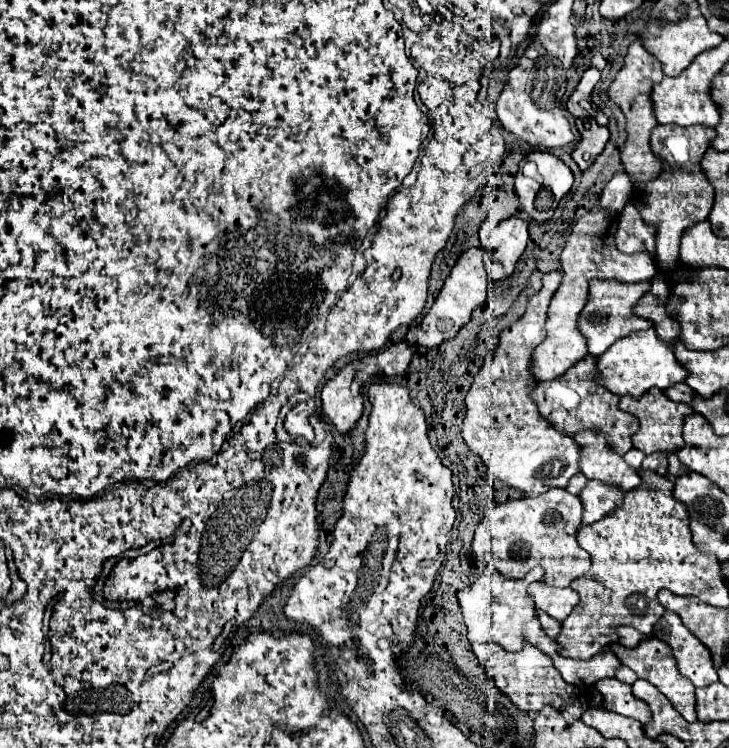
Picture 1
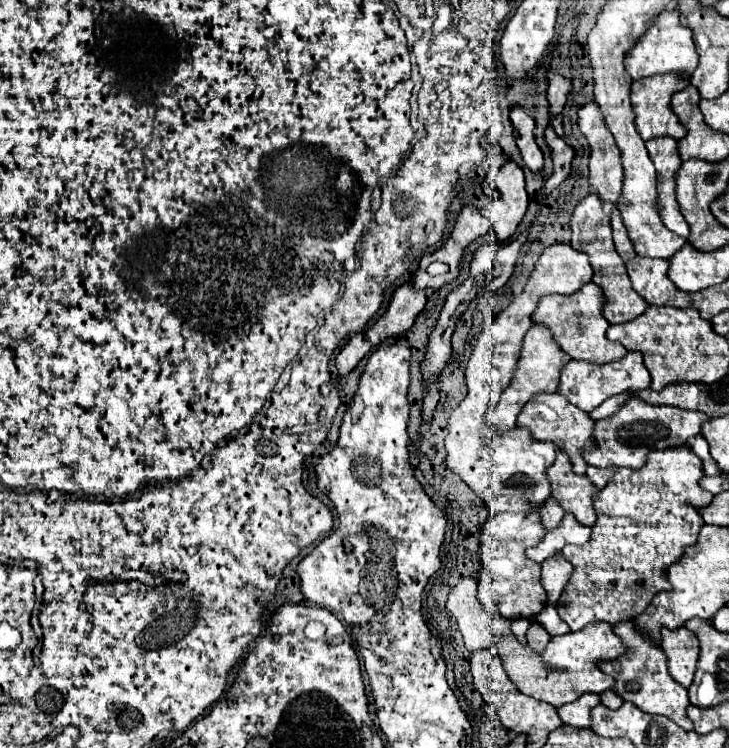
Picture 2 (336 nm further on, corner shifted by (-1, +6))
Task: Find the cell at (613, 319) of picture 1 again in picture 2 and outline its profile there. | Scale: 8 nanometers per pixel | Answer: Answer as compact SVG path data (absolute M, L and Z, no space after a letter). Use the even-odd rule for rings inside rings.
M589 281L577 293L543 297L537 313L533 315L533 321L547 325L551 329L555 341L559 343L559 347L573 359L585 359L585 361L593 361L593 363L609 363L609 361L621 359L627 353L627 349L615 341L609 341L605 335L609 329L609 323L603 317L605 303L607 303L607 297L599 289L599 285Z

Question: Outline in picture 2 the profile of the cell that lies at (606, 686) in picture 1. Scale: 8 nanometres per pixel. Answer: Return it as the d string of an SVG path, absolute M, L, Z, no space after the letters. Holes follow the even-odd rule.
M585 693L577 701L559 707L559 717L563 719L565 725L591 727L591 711L599 703L601 703L601 695L599 693Z

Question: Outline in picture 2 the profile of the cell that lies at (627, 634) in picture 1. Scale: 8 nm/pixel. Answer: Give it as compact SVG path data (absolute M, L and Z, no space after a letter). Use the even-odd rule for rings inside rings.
M463 577L449 593L447 609L457 619L457 627L463 635L465 647L469 651L479 649L497 649L499 657L503 659L503 667L509 675L509 679L517 685L517 689L533 699L547 701L555 707L561 707L565 703L571 703L579 699L583 693L603 693L615 685L615 679L605 675L599 667L599 661L615 661L615 657L621 657L629 651L627 645L623 645L621 637L615 635L613 625L607 621L595 621L587 627L583 627L577 633L567 633L559 637L551 637L543 653L537 653L529 645L523 645L511 631L511 619L497 615L491 617L485 613L483 605L477 599L477 581L473 577Z

